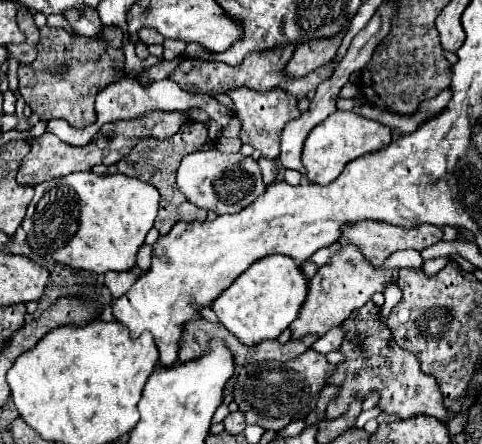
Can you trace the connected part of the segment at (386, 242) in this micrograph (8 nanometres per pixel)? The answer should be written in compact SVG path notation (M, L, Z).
M356 222L350 226L342 226L342 240L346 244L356 244L358 250L368 258L368 262L372 262L374 266L380 266L392 252L396 250L424 250L432 244L436 244L442 238L442 230L438 226L430 226L430 224L422 224L422 226L414 226L412 230L406 230L404 226L390 226L386 222Z

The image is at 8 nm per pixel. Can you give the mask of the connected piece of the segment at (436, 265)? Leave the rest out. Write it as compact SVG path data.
M448 257L425 260L422 270L426 275L433 276L438 273L448 262L450 262L450 260L451 259Z

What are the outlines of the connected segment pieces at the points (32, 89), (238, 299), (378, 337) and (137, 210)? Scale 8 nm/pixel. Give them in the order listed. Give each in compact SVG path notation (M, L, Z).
M102 26L102 34L98 38L86 38L80 34L70 36L64 28L40 28L38 58L32 64L22 64L18 68L20 96L32 112L40 116L40 120L62 118L78 128L94 124L94 98L98 90L116 82L124 72L122 38L124 32L120 26Z
M266 256L254 262L244 274L240 274L230 288L222 292L212 304L212 310L240 342L252 346L262 340L278 338L294 318L298 318L302 304L308 296L308 280L302 268L292 258Z
M372 300L366 302L366 306L354 310L350 318L346 318L340 324L346 330L344 342L340 346L340 352L346 356L344 362L340 362L334 370L334 374L326 380L330 386L338 386L338 396L330 400L326 408L326 418L338 418L346 412L346 406L362 394L366 398L370 392L378 392L378 408L386 414L398 416L398 418L412 418L416 414L428 414L438 420L446 420L446 410L442 404L442 394L436 386L436 380L420 370L420 364L414 354L408 350L400 350L400 346L394 342L384 318L382 308L376 306Z
M74 172L34 186L34 198L22 228L28 246L38 256L50 256L70 268L98 274L108 270L124 272L134 266L136 252L158 216L158 200L158 190L138 178Z

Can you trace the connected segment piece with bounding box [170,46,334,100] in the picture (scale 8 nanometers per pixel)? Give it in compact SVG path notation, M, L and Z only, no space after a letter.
M278 46L278 48L272 48L268 52L252 52L244 58L242 64L238 66L230 66L230 64L224 64L224 62L206 62L206 60L198 60L198 58L188 58L188 56L182 56L182 62L174 68L174 72L170 74L170 80L180 84L184 90L190 90L190 92L202 92L202 94L222 94L222 92L228 92L228 90L234 90L234 88L240 88L240 86L246 86L246 88L252 88L252 90L258 90L258 92L266 92L270 88L282 88L286 90L288 94L292 94L294 98L304 98L310 90L316 90L316 86L320 82L324 82L326 78L330 78L332 74L332 66L326 66L326 68L320 68L304 78L284 78L284 66L286 62L292 58L292 52L294 52L294 46Z

